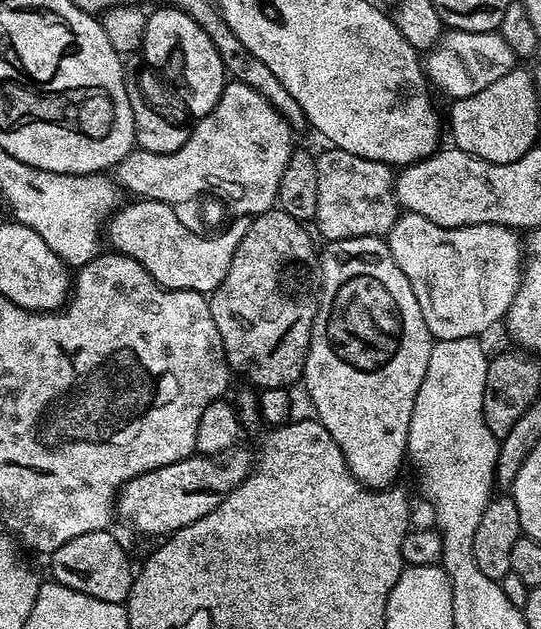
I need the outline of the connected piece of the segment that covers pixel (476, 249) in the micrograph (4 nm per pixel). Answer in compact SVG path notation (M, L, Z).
M404 211L392 222L386 234L386 240L390 247L390 255L394 255L394 263L398 263L398 267L402 267L406 279L410 279L410 287L414 287L414 295L418 299L420 310L426 319L426 327L436 341L449 341L450 339L462 339L463 337L479 338L480 333L486 332L491 325L496 325L499 321L501 324L507 318L508 308L518 291L522 276L522 237L517 230L508 229L505 225L467 225L457 229L447 229L422 215Z

